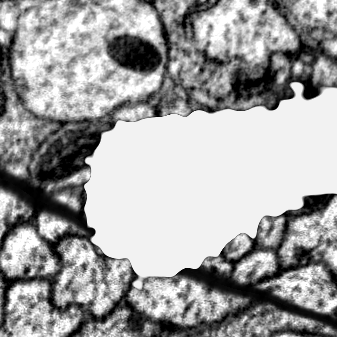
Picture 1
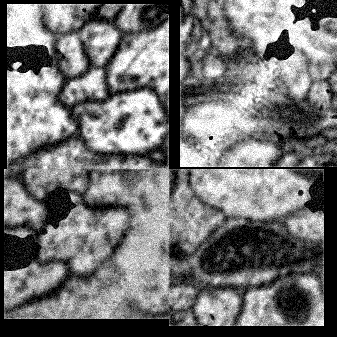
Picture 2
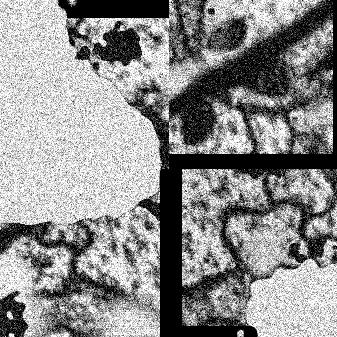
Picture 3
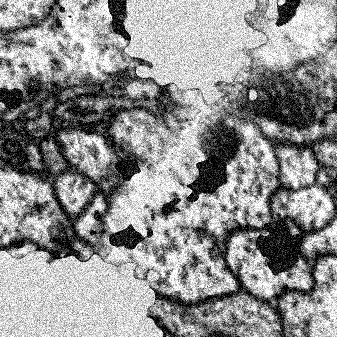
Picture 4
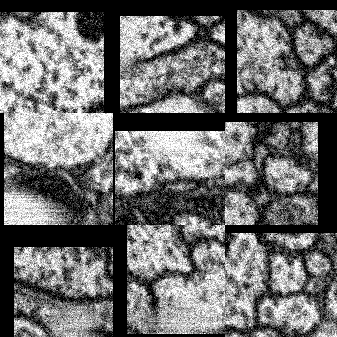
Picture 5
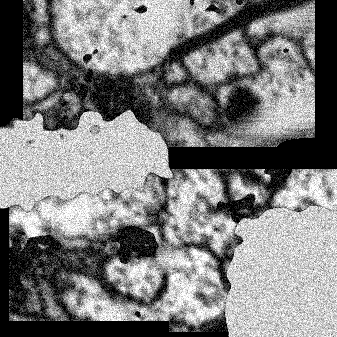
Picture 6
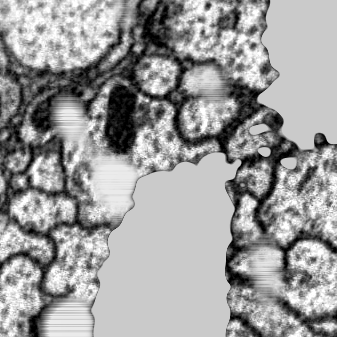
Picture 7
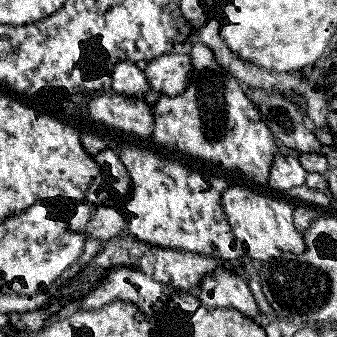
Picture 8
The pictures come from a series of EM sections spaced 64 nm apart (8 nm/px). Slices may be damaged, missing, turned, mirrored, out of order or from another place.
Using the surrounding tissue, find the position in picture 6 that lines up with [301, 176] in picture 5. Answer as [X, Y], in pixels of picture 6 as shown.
[51, 82]

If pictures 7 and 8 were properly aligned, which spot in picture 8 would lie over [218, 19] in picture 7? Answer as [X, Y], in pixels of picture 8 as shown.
[115, 20]

